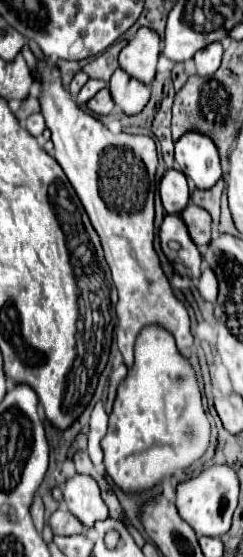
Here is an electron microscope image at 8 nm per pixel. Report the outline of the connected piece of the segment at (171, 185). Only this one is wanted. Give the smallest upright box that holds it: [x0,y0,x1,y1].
[160,170,190,214]

